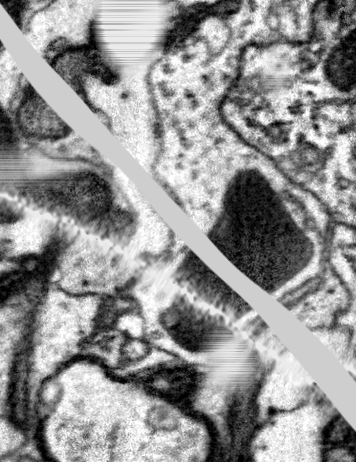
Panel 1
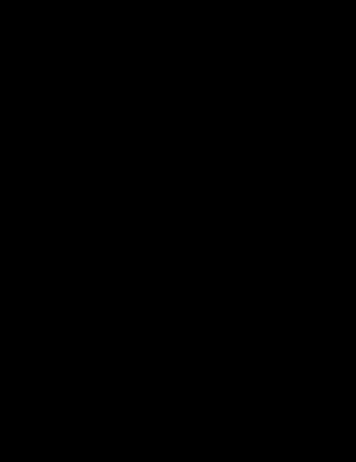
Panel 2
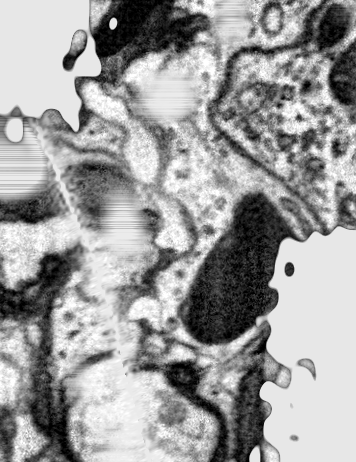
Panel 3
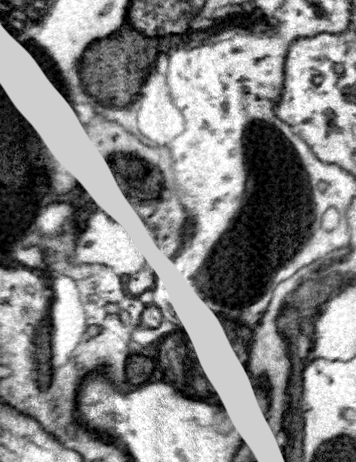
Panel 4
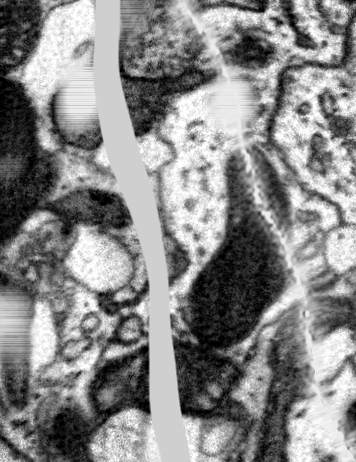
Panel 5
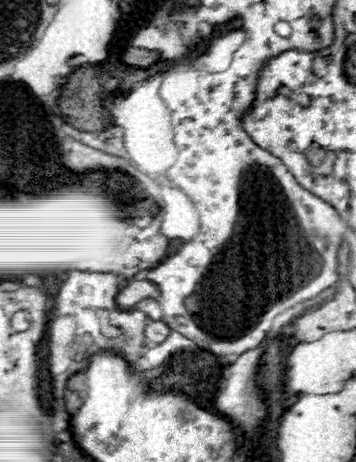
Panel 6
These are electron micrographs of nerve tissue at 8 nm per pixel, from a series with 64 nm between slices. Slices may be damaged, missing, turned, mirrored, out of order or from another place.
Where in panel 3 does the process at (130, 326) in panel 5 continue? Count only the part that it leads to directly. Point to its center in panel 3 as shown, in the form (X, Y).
(156, 345)

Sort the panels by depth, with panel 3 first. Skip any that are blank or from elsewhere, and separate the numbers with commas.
3, 1, 6, 4, 5

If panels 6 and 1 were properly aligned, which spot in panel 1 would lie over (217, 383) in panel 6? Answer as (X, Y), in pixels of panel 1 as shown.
(198, 390)

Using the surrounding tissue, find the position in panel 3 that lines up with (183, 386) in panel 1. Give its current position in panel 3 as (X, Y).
(194, 379)

